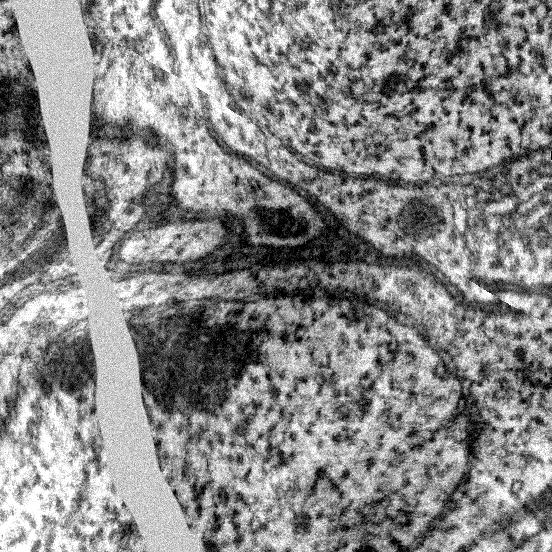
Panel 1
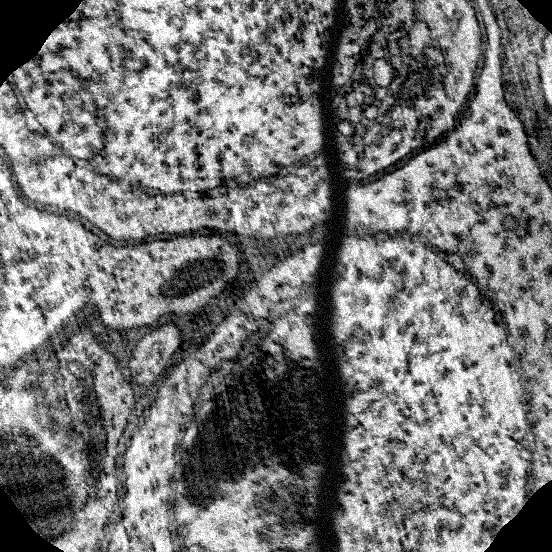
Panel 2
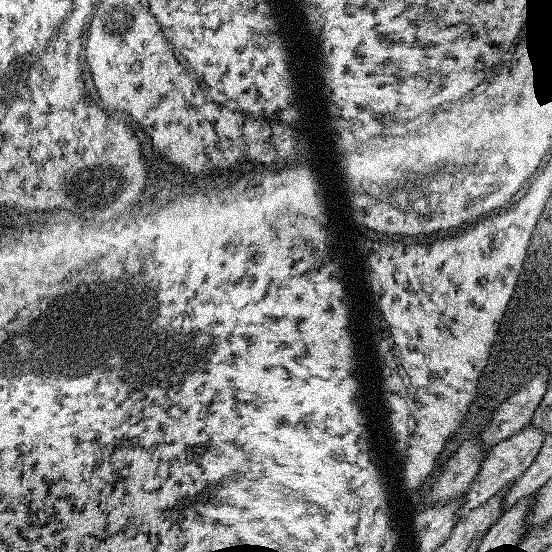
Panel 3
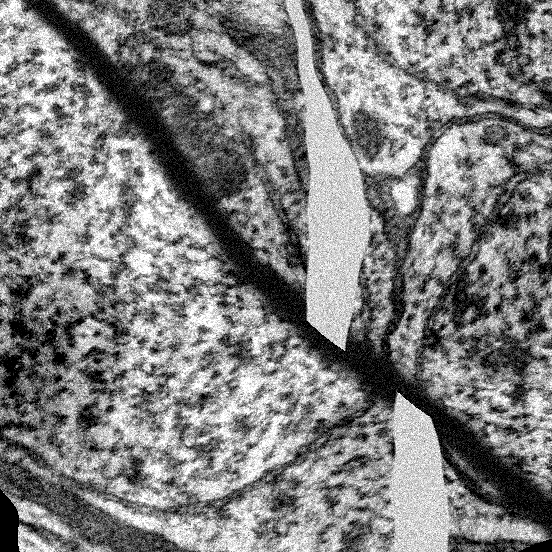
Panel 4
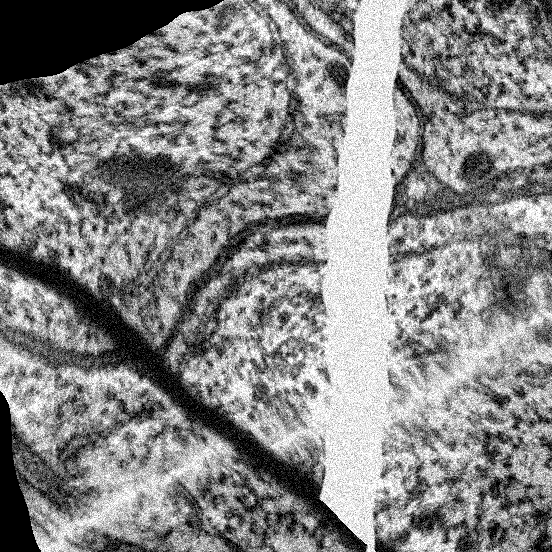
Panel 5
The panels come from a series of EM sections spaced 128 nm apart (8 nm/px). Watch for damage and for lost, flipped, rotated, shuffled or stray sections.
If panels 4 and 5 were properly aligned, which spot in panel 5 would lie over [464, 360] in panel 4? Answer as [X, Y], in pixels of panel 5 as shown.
[158, 202]

